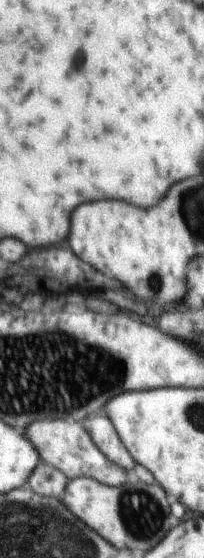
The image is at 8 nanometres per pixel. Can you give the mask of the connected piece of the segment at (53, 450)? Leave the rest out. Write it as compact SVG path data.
M69 419L34 421L22 430L23 435L35 447L42 464L57 468L67 479L93 478L102 484L117 487L124 484L128 480L128 476L132 475L130 471L114 464L100 452L89 432L85 430L79 421Z

